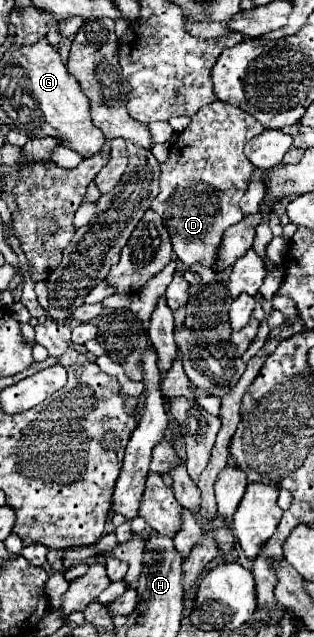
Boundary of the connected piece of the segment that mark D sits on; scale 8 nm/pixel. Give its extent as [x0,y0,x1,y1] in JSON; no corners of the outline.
[150,102,262,268]

